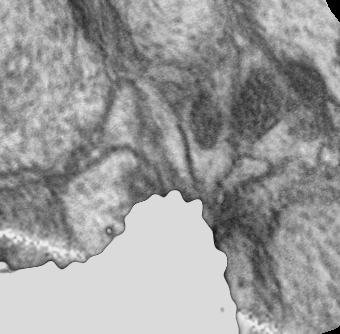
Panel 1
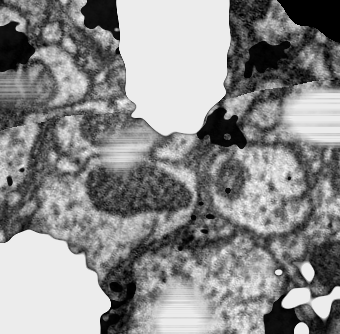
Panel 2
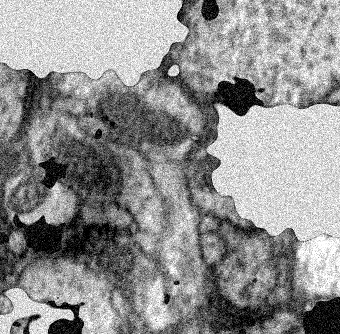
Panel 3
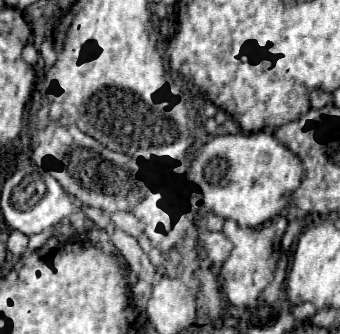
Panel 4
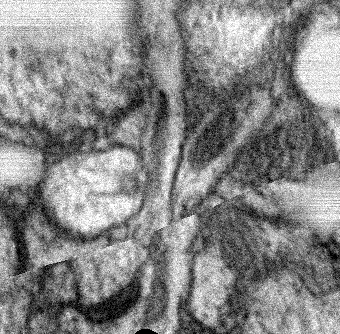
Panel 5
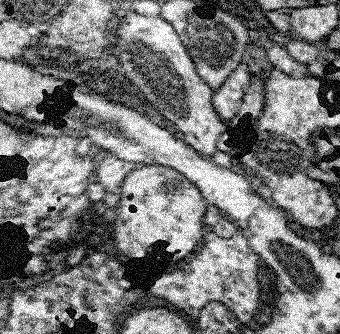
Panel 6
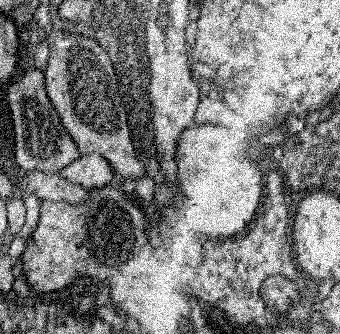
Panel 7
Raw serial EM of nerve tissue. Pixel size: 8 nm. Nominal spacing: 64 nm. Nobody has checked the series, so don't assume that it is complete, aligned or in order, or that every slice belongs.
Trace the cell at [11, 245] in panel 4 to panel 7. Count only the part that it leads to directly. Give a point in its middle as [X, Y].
[16, 208]

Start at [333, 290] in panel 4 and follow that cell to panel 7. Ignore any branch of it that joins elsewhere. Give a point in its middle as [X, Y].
[327, 233]

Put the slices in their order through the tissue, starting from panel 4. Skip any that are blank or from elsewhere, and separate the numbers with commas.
4, 2, 3, 1, 5, 6, 7

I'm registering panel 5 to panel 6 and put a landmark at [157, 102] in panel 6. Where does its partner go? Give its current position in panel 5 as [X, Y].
[199, 133]

